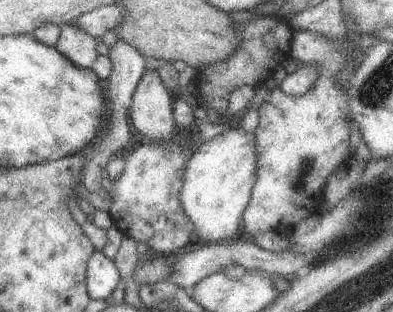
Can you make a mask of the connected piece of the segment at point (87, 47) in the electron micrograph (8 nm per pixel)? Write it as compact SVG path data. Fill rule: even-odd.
M72 21L61 27L60 37L55 48L61 52L69 62L79 68L90 68L98 57L97 40L85 30L79 30Z

